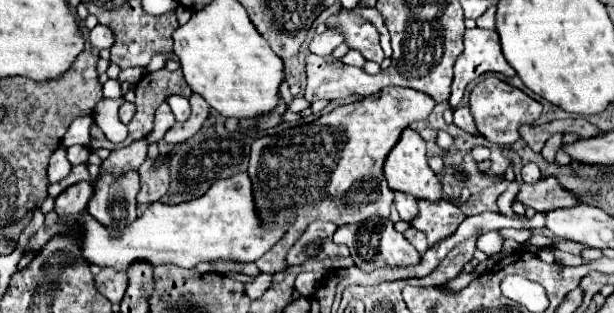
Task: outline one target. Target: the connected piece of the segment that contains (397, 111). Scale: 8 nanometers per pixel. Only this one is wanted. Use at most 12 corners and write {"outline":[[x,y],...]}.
{"outline":[[404,87],[254,139],[256,261],[314,221],[386,219],[382,163],[434,103]]}

